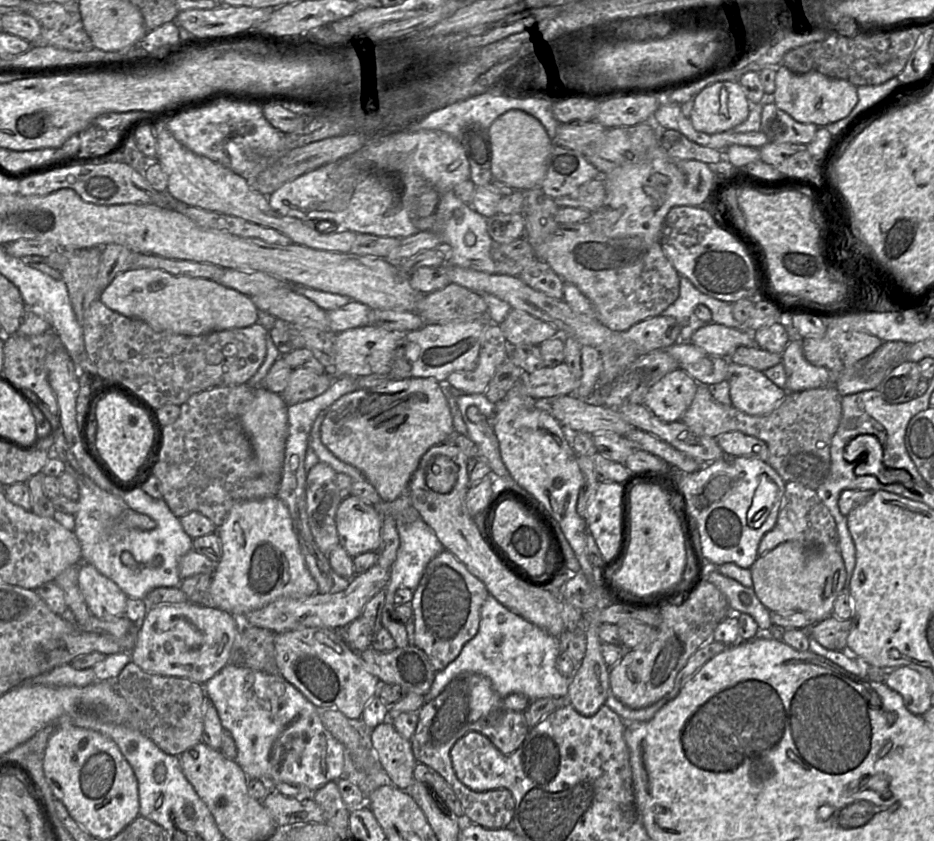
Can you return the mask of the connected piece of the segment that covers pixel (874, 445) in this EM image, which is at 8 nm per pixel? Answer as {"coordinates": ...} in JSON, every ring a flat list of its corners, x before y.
{"coordinates":[[861,434,853,438,845,448,844,458,848,462,857,461,856,476,878,475,883,449,875,435]]}

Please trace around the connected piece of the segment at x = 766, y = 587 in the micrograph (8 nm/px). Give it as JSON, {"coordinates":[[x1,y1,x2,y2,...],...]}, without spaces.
{"coordinates":[[838,535,837,543,826,546,804,546,798,541,781,543,765,555,758,556,749,569,755,594,770,612,803,612,810,614,813,623,832,614,834,602,845,588,846,570,838,547]]}

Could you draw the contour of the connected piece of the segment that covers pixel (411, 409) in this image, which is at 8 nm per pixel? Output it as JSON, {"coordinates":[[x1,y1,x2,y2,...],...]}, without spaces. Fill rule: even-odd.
{"coordinates":[[411,378,342,396,326,410,320,434,323,445,358,469,383,501,393,501,407,492,409,480,428,449,451,439,454,427,441,383,433,378]]}

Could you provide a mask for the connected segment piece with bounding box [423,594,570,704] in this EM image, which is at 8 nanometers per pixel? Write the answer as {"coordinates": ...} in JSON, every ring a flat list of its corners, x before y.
{"coordinates":[[489,594,480,609,476,635,463,646,451,663,436,672,423,702,425,704,435,699,455,677,465,672,489,678,494,689,503,698,512,693,522,694,530,701,546,697,566,698,570,678,557,670,556,659,559,654,558,638,511,612]]}

